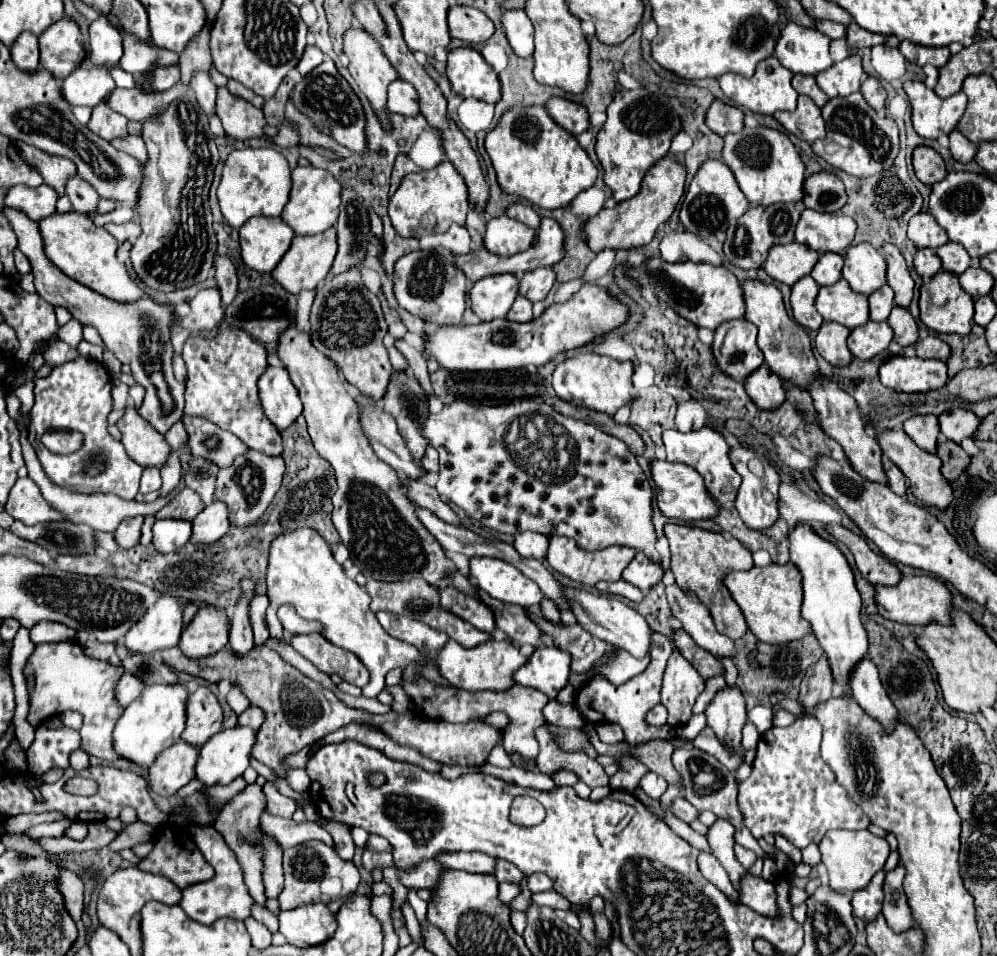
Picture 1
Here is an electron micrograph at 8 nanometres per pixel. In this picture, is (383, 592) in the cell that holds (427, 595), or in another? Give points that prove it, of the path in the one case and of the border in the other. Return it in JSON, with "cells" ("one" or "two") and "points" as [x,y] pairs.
{"cells":"one","points":[[405,593]]}

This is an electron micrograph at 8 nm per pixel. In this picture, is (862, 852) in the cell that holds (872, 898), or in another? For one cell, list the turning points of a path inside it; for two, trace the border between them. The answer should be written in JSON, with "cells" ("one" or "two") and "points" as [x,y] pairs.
{"cells":"two","points":[[850,895],[867,887],[872,877],[877,872],[883,870]]}

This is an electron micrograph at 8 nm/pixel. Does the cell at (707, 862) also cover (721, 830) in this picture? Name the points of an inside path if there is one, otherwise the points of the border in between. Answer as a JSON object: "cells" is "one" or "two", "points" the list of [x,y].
{"cells":"two","points":[[711,852],[716,855],[722,867],[730,876],[732,885],[737,888]]}

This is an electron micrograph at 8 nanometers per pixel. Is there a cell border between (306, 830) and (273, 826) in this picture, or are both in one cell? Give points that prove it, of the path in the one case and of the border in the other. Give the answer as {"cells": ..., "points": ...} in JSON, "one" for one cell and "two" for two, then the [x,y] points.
{"cells":"one","points":[[290,830]]}

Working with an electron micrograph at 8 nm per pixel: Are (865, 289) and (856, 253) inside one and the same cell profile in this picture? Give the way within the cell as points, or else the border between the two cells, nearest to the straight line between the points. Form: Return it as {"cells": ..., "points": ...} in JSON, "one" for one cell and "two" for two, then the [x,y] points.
{"cells":"one","points":[[866,287]]}

